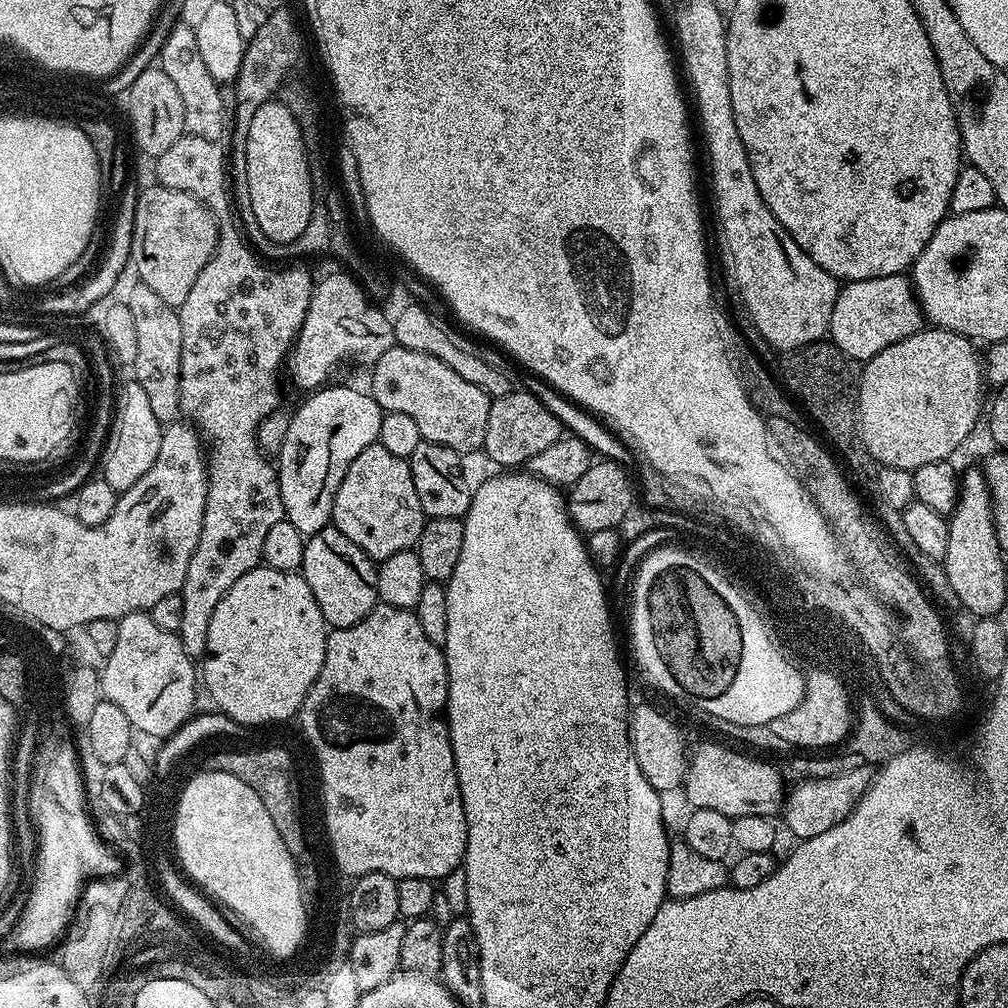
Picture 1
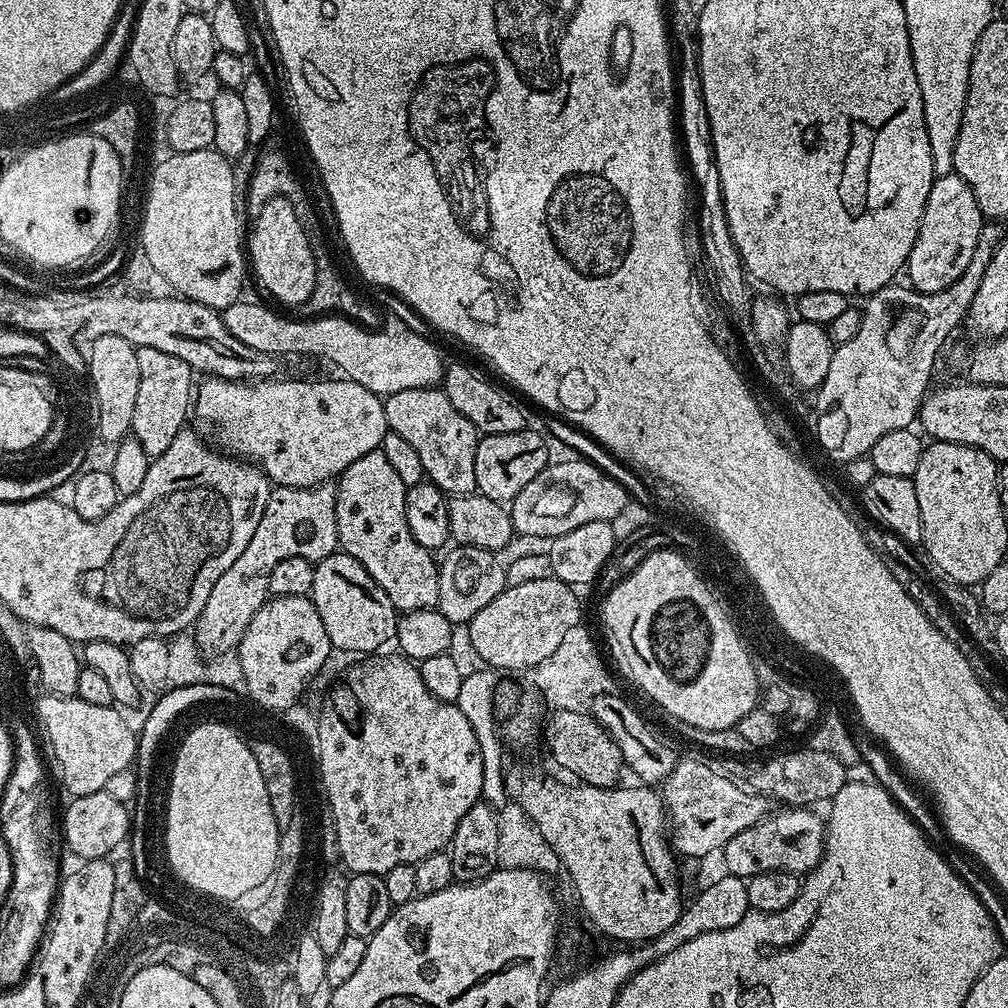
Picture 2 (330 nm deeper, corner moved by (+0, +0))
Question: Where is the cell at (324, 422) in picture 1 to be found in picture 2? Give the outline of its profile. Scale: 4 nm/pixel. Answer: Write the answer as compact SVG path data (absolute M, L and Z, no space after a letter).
M204 378L198 384L194 392L194 420L195 427L201 432L212 432L216 436L224 436L224 440L232 448L237 448L245 457L258 462L259 467L263 468L268 475L269 481L273 485L282 488L313 488L316 484L326 484L335 481L350 466L350 462L358 462L362 454L370 454L377 451L383 445L384 436L389 432L386 414L384 413L384 400L375 396L366 386L358 386L358 382L347 378L340 380L284 380L285 378L257 379L255 382L233 382L231 380Z

